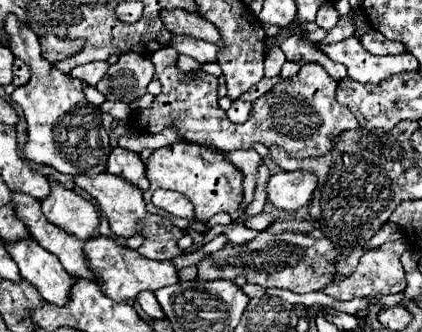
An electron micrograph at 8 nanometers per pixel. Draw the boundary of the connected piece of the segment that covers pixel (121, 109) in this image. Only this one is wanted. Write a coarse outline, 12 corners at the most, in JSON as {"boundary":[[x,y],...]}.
{"boundary":[[105,101],[101,113],[125,121],[131,115],[127,103]]}

